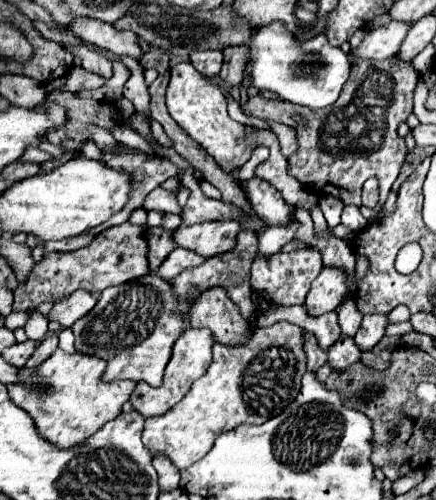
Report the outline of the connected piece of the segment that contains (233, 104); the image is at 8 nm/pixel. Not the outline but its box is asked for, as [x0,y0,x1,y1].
[226,92,270,130]

